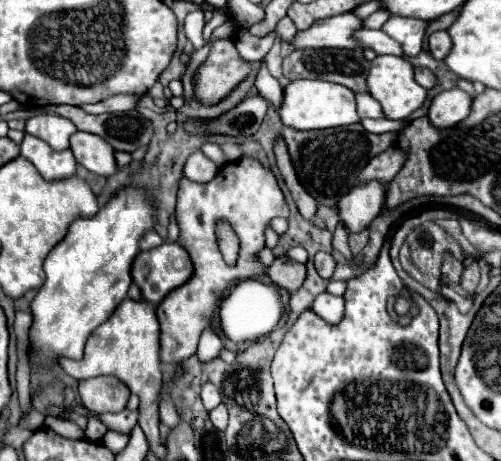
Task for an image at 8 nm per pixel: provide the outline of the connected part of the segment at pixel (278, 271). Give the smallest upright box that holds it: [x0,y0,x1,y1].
[267,256,307,292]

